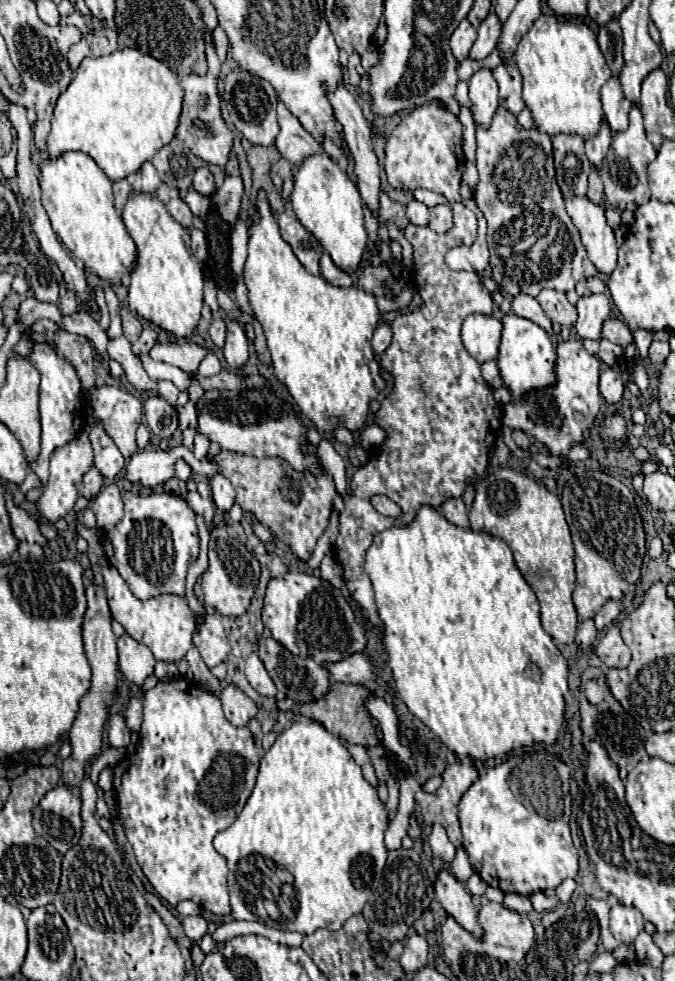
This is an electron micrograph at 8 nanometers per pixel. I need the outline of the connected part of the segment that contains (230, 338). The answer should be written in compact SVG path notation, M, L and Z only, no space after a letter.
M228 322L224 358L230 370L240 370L248 364L248 338L244 334L244 326L238 322Z

